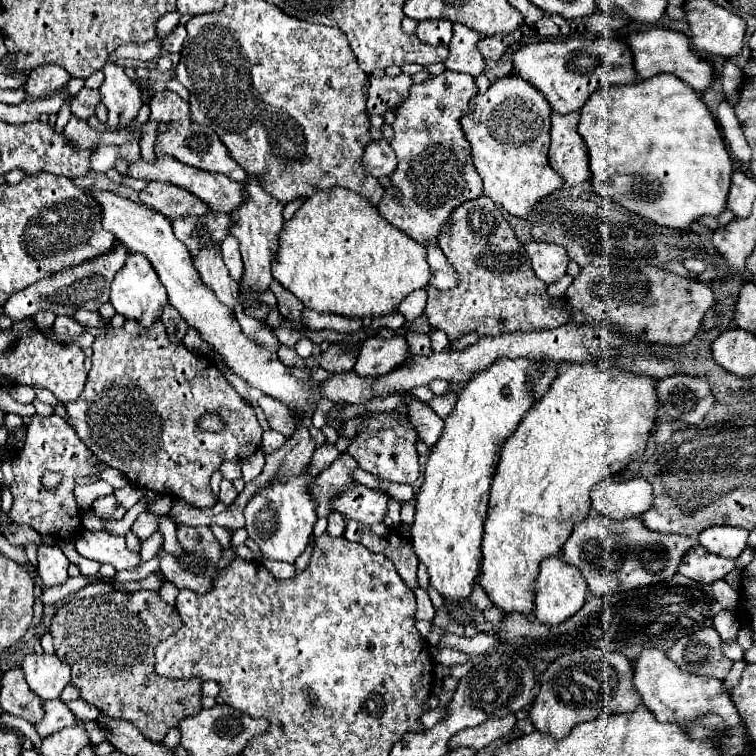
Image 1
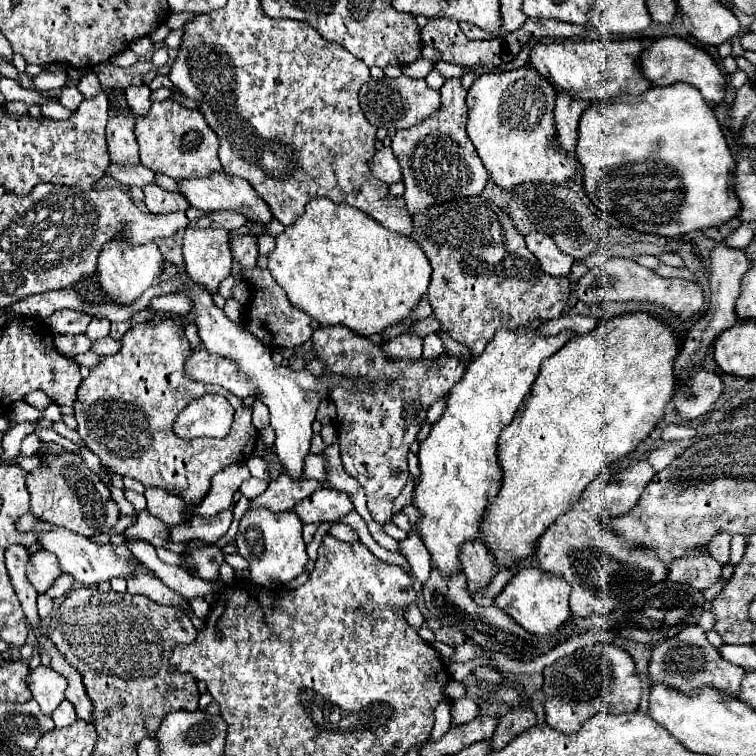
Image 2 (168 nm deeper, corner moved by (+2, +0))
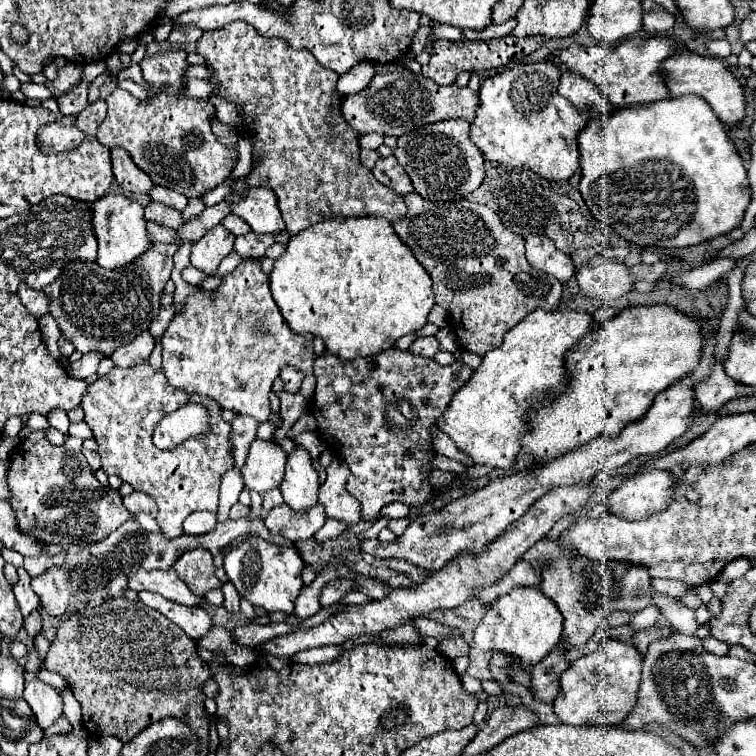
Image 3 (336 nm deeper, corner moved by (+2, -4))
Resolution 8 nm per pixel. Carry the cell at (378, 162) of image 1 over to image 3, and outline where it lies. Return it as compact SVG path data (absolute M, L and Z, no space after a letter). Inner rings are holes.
M396 157L378 159L376 165L374 165L374 169L372 169L372 173L374 173L374 177L376 177L382 185L390 187L394 193L398 193L398 195L402 195L402 197L414 191L410 177L408 177L406 171L398 165Z

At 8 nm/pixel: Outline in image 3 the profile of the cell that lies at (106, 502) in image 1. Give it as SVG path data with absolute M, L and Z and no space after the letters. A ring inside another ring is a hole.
M32 431L26 439L22 439L14 447L14 451L8 457L6 481L8 481L8 489L10 489L8 503L14 509L18 529L40 543L62 543L62 541L92 543L92 541L98 541L100 537L106 537L108 533L116 531L130 517L130 513L122 505L122 495L112 487L104 487L94 477L84 455L76 453L76 451L68 451L66 447L52 445L46 439L44 431Z

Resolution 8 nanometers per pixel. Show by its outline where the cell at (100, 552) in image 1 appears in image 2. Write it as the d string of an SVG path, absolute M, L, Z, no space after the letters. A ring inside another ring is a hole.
M136 561L134 563L134 569L132 573L128 575L126 579L128 583L128 593L138 593L138 595L146 595L146 597L152 597L152 601L156 603L162 603L162 605L176 605L180 609L188 607L188 601L184 601L178 593L174 593L172 589L168 589L160 577L148 569L144 563Z

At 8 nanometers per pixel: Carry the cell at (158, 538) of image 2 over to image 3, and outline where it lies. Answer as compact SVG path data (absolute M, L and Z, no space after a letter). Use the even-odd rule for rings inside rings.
M272 489L268 493L262 495L264 503L262 503L262 515L254 521L248 521L246 517L238 519L238 521L226 521L226 523L218 523L216 529L212 533L204 533L200 537L176 537L176 539L166 539L164 535L154 535L148 533L140 527L140 523L130 517L126 523L122 523L114 533L110 533L106 539L96 541L96 543L88 543L84 545L80 551L68 551L66 561L62 565L54 565L50 569L46 569L42 575L32 577L32 591L38 595L40 599L40 607L52 615L52 617L64 617L64 615L72 615L72 613L80 613L88 607L100 605L106 599L116 599L116 597L124 597L124 591L128 589L128 577L130 573L142 569L170 569L176 559L180 559L188 549L208 549L212 555L220 553L220 549L224 549L226 545L234 543L236 537L244 535L244 533L258 533L262 539L280 546L290 546L292 543L288 539L274 538L274 536L264 529L264 513L268 513L268 509L276 507L278 503L282 503L280 491Z

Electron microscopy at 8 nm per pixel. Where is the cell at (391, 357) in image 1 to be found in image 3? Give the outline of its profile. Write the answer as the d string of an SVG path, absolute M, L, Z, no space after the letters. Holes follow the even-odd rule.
M418 337L418 339L412 343L410 351L414 351L414 353L420 355L420 357L432 359L432 357L440 351L440 343L438 343L436 337Z

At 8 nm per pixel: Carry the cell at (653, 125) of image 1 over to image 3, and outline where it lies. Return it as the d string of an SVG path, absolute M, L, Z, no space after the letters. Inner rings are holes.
M674 97L674 99L662 99L656 103L646 103L646 105L638 105L638 107L626 107L626 109L618 109L614 111L610 117L606 119L598 119L598 121L590 121L578 135L578 149L580 149L580 169L582 169L582 179L580 179L580 193L582 199L586 201L590 213L604 225L612 227L620 237L624 237L626 241L640 245L640 247L664 247L664 249L674 249L674 247L690 247L690 245L698 245L704 241L710 241L712 237L720 237L720 235L728 235L732 229L740 227L742 219L744 219L744 211L750 203L750 183L748 183L748 175L746 175L746 167L742 163L742 157L738 155L734 143L728 139L724 123L716 117L716 113L712 113L712 107L708 107L708 103L700 97ZM636 191L636 199L628 199L630 193Z

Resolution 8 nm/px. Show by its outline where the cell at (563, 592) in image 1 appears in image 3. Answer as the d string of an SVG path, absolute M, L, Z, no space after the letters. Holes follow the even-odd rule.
M512 589L488 607L488 613L474 629L474 647L482 653L506 653L520 661L520 667L530 671L538 665L560 641L562 617L560 611L540 589Z

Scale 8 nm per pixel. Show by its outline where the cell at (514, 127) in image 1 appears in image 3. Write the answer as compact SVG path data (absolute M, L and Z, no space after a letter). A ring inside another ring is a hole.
M552 61L516 65L488 77L480 87L480 107L470 125L470 137L482 155L506 167L530 169L550 181L572 177L578 169L576 137L590 119L558 93L558 85L560 69Z

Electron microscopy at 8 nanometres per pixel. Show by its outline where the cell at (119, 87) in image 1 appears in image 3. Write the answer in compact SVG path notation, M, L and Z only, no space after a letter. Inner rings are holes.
M112 149L112 167L114 167L114 177L118 185L126 193L140 193L148 195L152 189L152 181L146 177L146 173L140 173L136 165L132 165L132 159L128 159L128 153L124 149Z

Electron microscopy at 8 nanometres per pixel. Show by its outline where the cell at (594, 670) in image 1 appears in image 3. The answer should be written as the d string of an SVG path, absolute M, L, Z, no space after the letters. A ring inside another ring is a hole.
M606 637L596 651L576 659L562 673L562 689L554 701L554 713L566 725L620 725L634 709L640 687L642 653L632 641Z

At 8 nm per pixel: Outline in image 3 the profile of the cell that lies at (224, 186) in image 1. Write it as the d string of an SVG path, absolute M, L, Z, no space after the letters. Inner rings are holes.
M250 189L246 197L230 197L232 213L240 215L256 233L280 233L284 231L282 213L278 209L278 199L272 189Z

